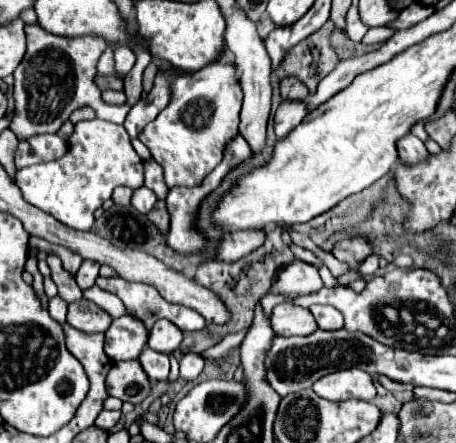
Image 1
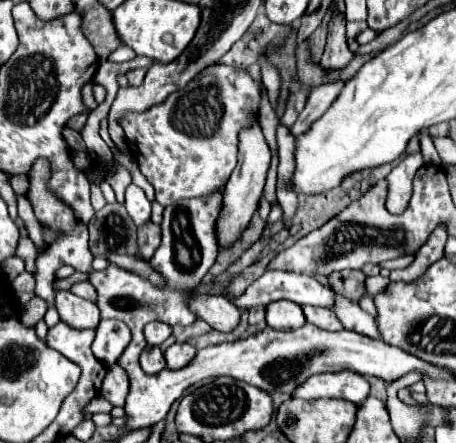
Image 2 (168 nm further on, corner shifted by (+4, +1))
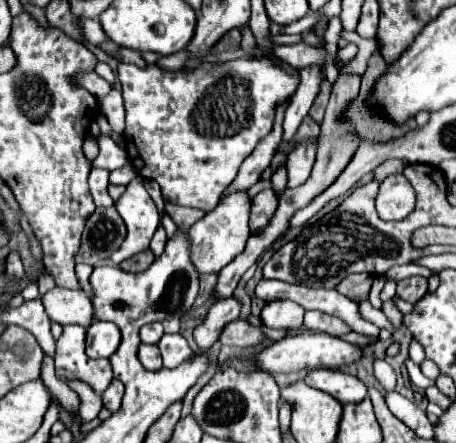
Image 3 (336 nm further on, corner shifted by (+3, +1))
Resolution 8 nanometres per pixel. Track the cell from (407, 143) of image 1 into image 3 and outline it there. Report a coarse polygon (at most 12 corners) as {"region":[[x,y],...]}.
{"region":[[403,174],[381,182],[375,200],[383,220],[403,220],[415,190]]}

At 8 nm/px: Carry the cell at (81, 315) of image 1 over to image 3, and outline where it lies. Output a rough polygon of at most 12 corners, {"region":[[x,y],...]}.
{"region":[[55,286],[41,302],[51,322],[91,324],[83,290]]}

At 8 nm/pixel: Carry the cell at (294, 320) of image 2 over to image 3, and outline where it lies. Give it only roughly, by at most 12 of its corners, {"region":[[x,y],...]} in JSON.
{"region":[[289,300],[267,302],[261,322],[267,328],[297,330],[305,310]]}

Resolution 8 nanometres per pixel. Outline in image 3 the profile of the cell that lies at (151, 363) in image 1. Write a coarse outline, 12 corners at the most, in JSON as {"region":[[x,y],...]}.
{"region":[[141,344],[137,356],[145,370],[161,370],[157,346]]}

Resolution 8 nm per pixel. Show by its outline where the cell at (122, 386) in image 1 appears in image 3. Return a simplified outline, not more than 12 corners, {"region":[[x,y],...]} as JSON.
{"region":[[119,380],[103,392],[103,406],[117,412],[123,398],[123,386]]}

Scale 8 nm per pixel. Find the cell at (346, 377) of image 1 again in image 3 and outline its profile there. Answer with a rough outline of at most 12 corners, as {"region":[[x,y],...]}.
{"region":[[313,370],[311,388],[341,404],[367,398],[367,386],[347,372]]}

